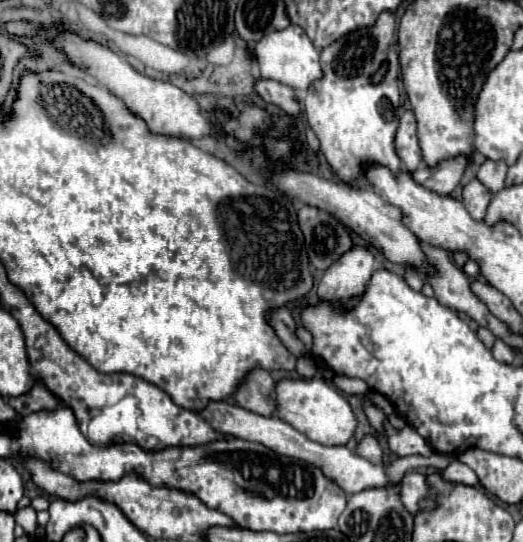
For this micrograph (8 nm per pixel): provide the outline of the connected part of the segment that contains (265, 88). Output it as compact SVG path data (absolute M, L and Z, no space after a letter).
M258 79L256 81L256 91L266 103L272 103L272 105L280 107L290 119L300 119L302 117L302 107L300 107L300 101L296 99L296 93L294 93L292 87L276 83L276 81Z

